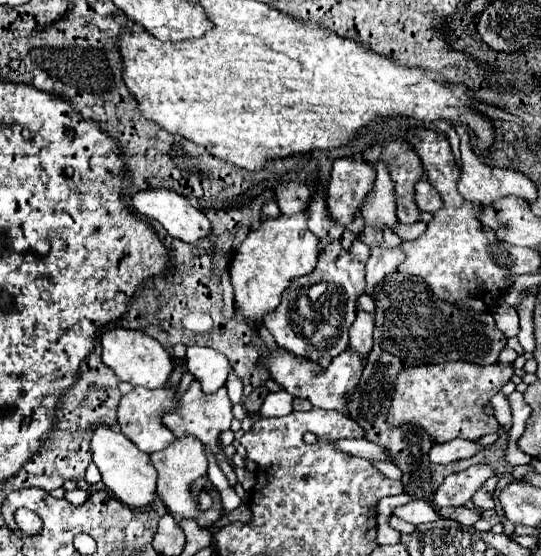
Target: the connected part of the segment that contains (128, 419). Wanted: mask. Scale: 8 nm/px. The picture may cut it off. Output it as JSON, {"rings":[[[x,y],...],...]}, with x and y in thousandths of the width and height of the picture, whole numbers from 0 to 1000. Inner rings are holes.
{"rings":[[[342,658],[338,662],[323,662],[323,669],[320,669],[320,676],[312,683],[312,701],[253,701],[253,698],[246,698],[246,705],[238,705],[238,709],[231,709],[224,716],[224,727],[220,727],[220,737],[216,737],[220,777],[231,781],[246,799],[253,799],[253,806],[261,813],[268,813],[268,817],[283,817],[283,813],[305,809],[323,791],[323,784],[312,781],[312,773],[298,763],[298,748],[327,730],[323,705],[331,698],[338,665],[342,665]]]}

